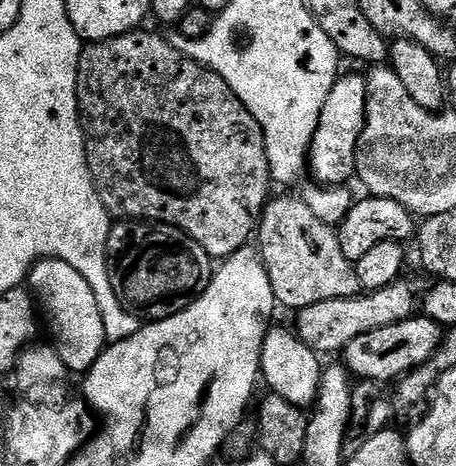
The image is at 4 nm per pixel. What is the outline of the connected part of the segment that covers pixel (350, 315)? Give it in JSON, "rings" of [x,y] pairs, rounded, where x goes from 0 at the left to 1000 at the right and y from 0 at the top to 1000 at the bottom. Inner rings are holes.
{"rings":[[[893,601],[862,605],[851,618],[833,618],[818,627],[796,627],[776,639],[746,644],[711,644],[702,652],[684,652],[675,661],[651,667],[654,727],[675,738],[700,762],[732,760],[757,753],[772,730],[798,721],[798,712],[816,712],[825,704],[851,704],[851,695],[884,691],[910,680],[921,657],[921,622]]]}

